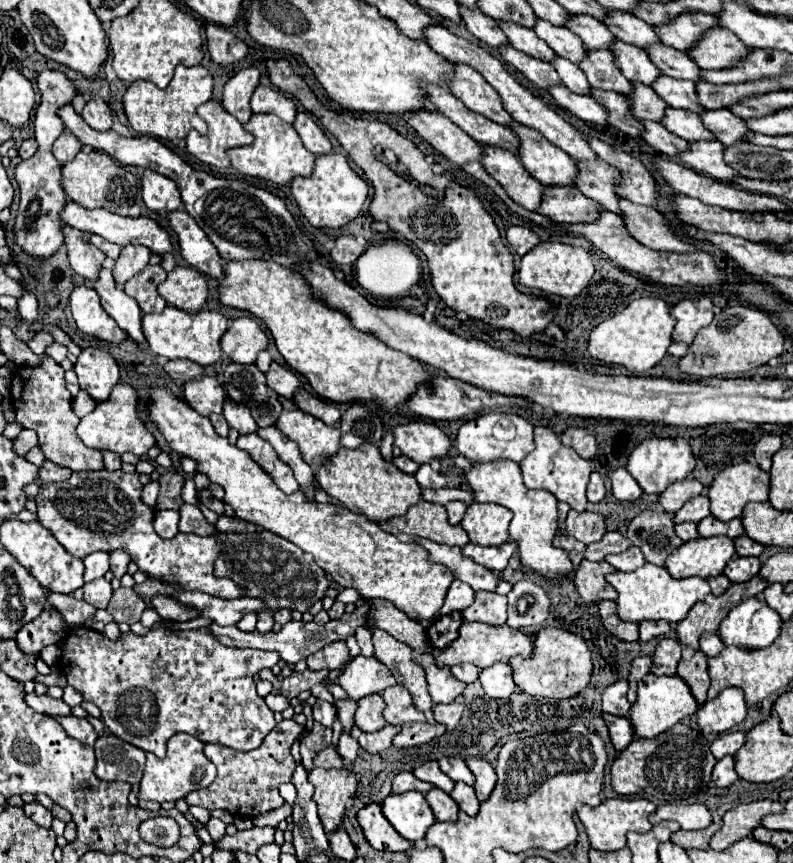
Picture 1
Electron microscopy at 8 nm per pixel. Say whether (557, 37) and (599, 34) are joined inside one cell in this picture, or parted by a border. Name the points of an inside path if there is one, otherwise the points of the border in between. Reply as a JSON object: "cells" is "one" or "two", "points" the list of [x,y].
{"cells":"two","points":[[566,26],[568,30],[571,30],[576,36],[580,37],[585,49],[587,49]]}

